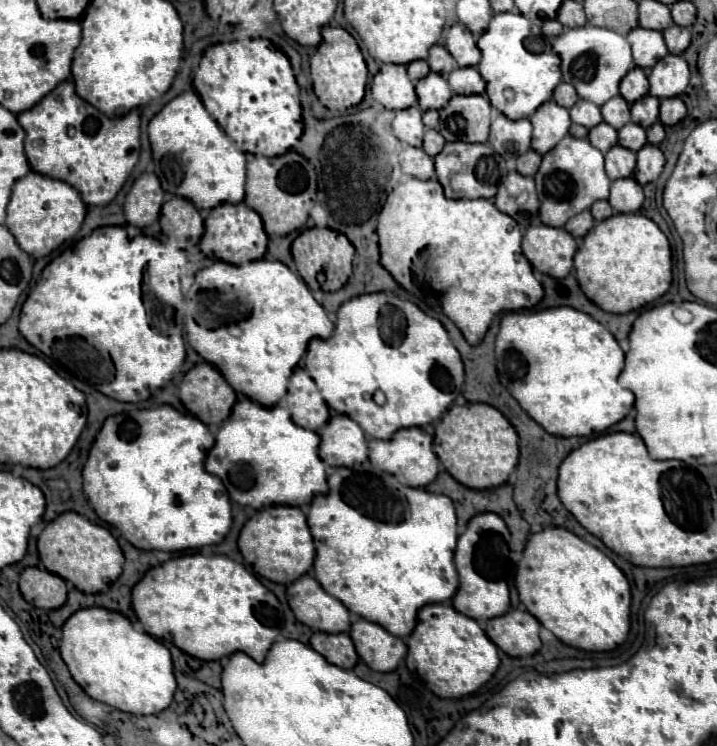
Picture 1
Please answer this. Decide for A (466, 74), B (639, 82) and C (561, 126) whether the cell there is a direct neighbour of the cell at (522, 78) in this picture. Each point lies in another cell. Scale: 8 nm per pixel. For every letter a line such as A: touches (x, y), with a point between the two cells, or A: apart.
A: touches (482, 79)
B: apart
C: touches (538, 107)

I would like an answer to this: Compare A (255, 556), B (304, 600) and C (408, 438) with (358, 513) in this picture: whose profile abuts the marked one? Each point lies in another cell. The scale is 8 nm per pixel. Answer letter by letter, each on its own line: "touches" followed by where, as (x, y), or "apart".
A: touches (312, 539)
B: touches (330, 594)
C: touches (394, 477)

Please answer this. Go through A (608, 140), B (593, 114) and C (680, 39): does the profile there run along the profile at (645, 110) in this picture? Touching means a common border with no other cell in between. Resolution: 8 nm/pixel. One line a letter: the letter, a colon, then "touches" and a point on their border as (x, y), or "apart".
A: apart
B: apart
C: apart

